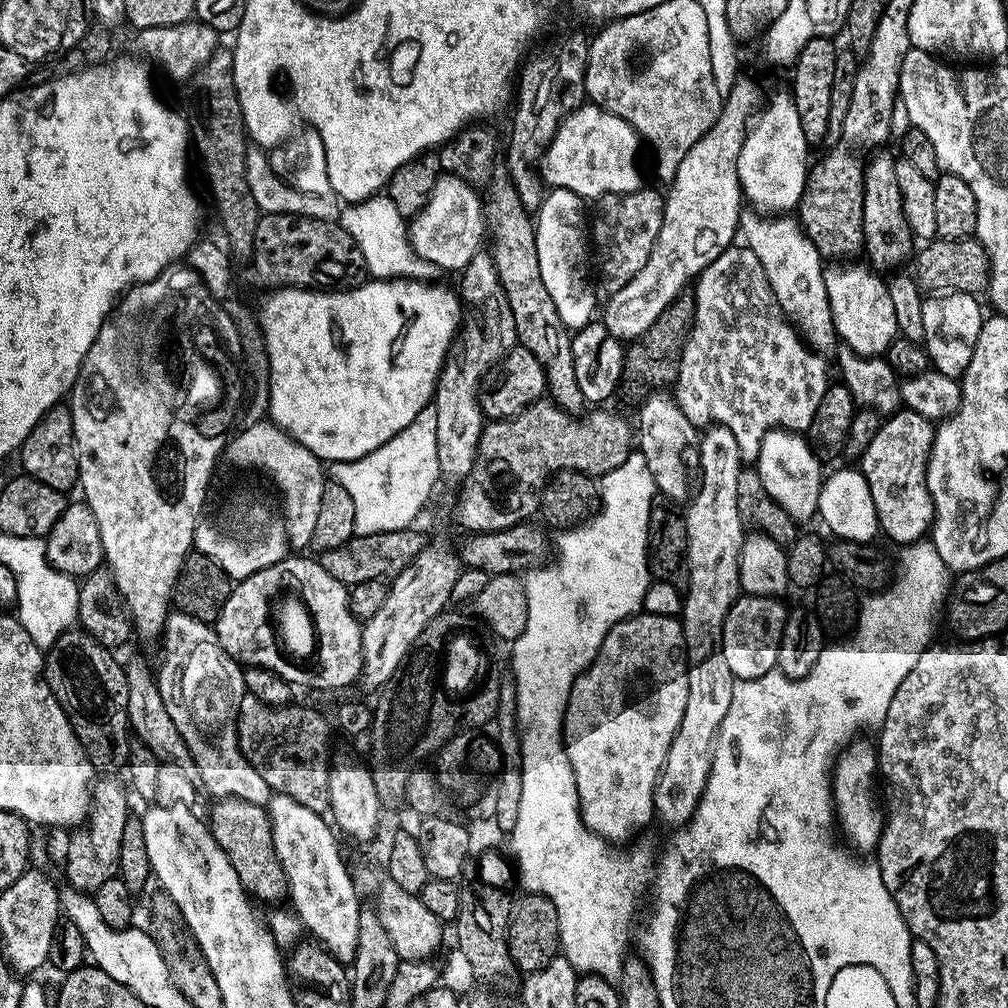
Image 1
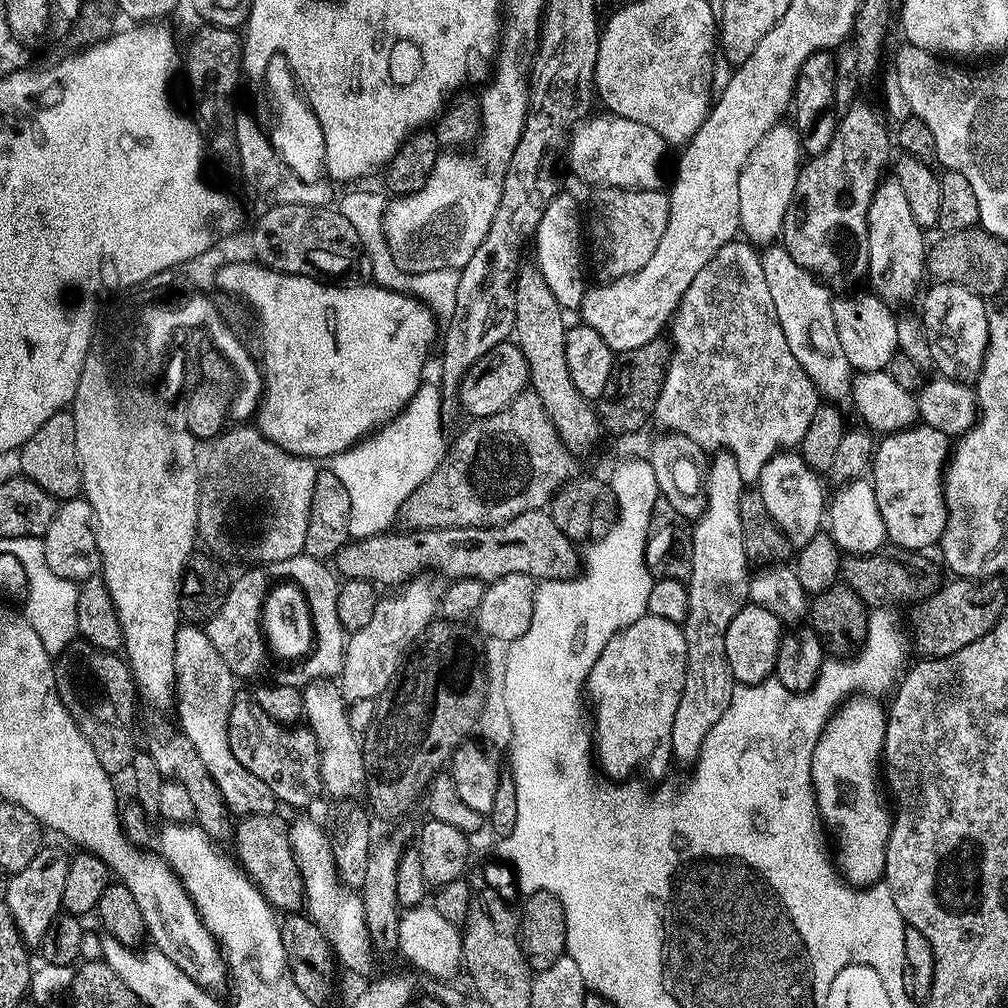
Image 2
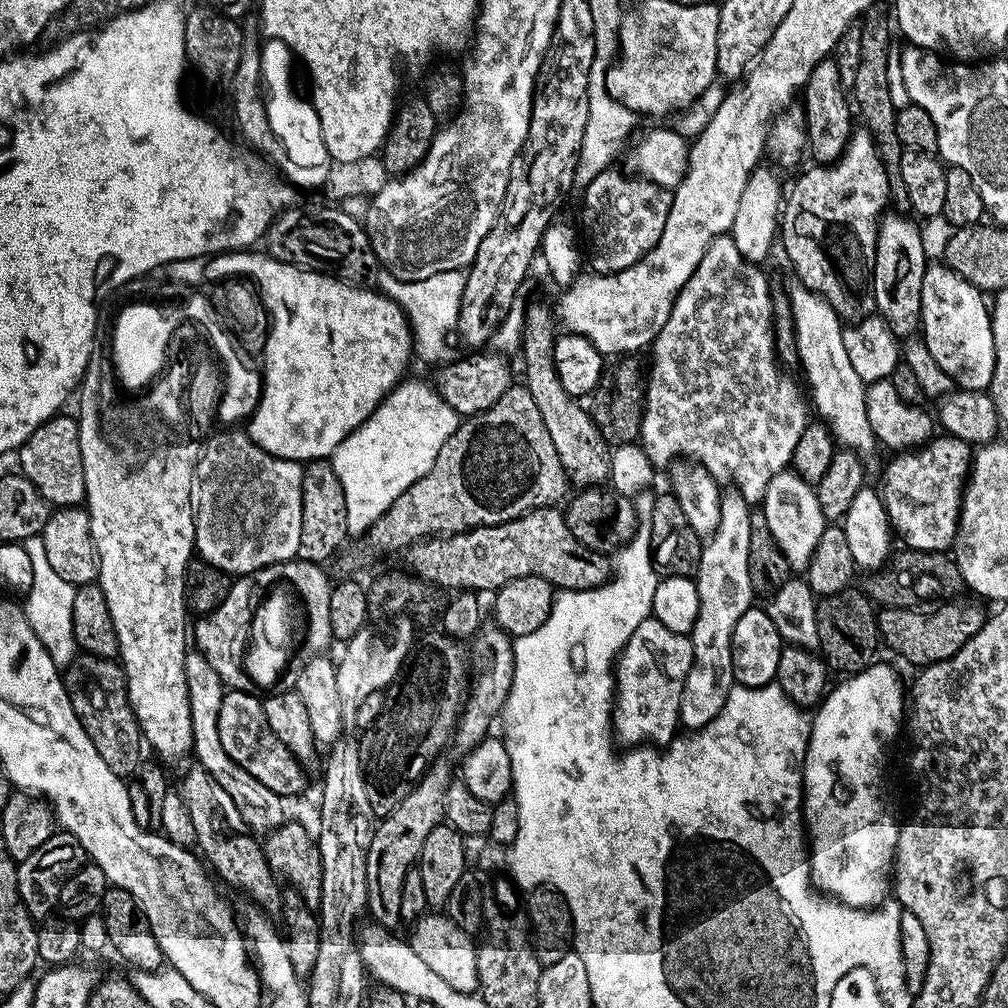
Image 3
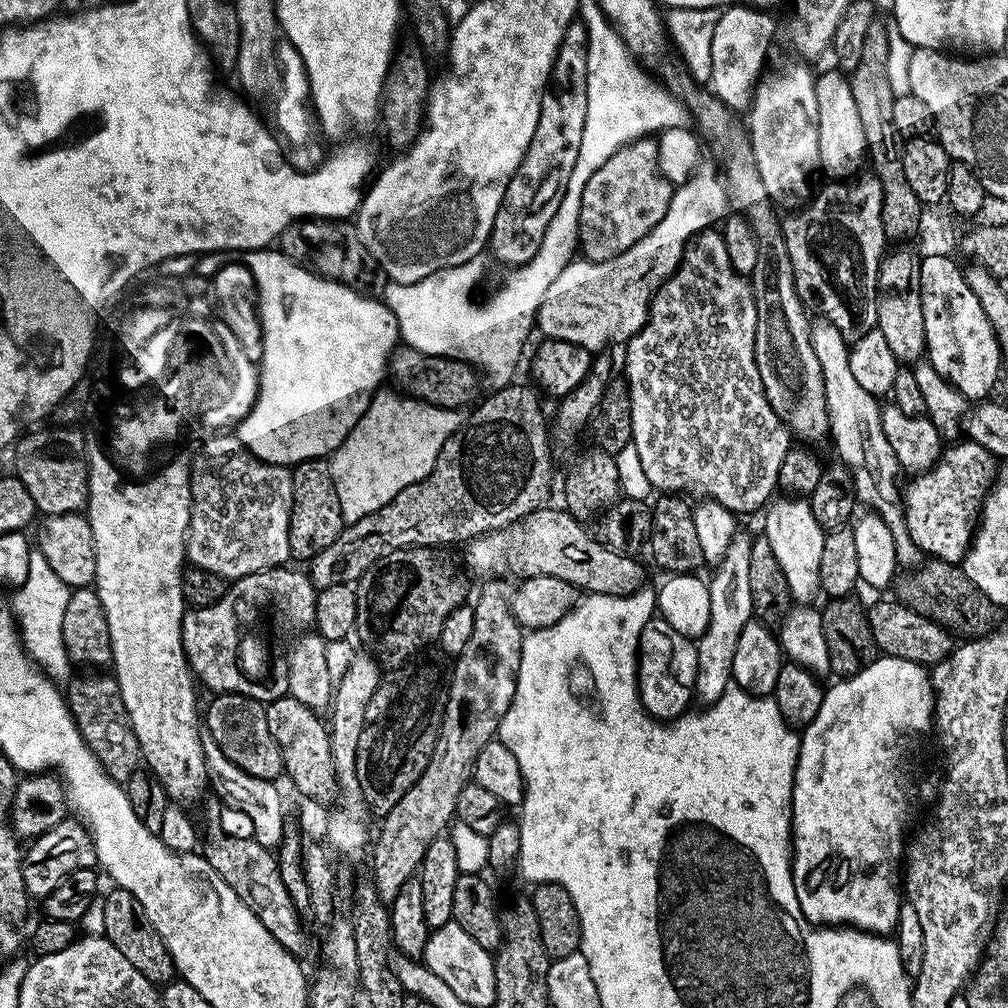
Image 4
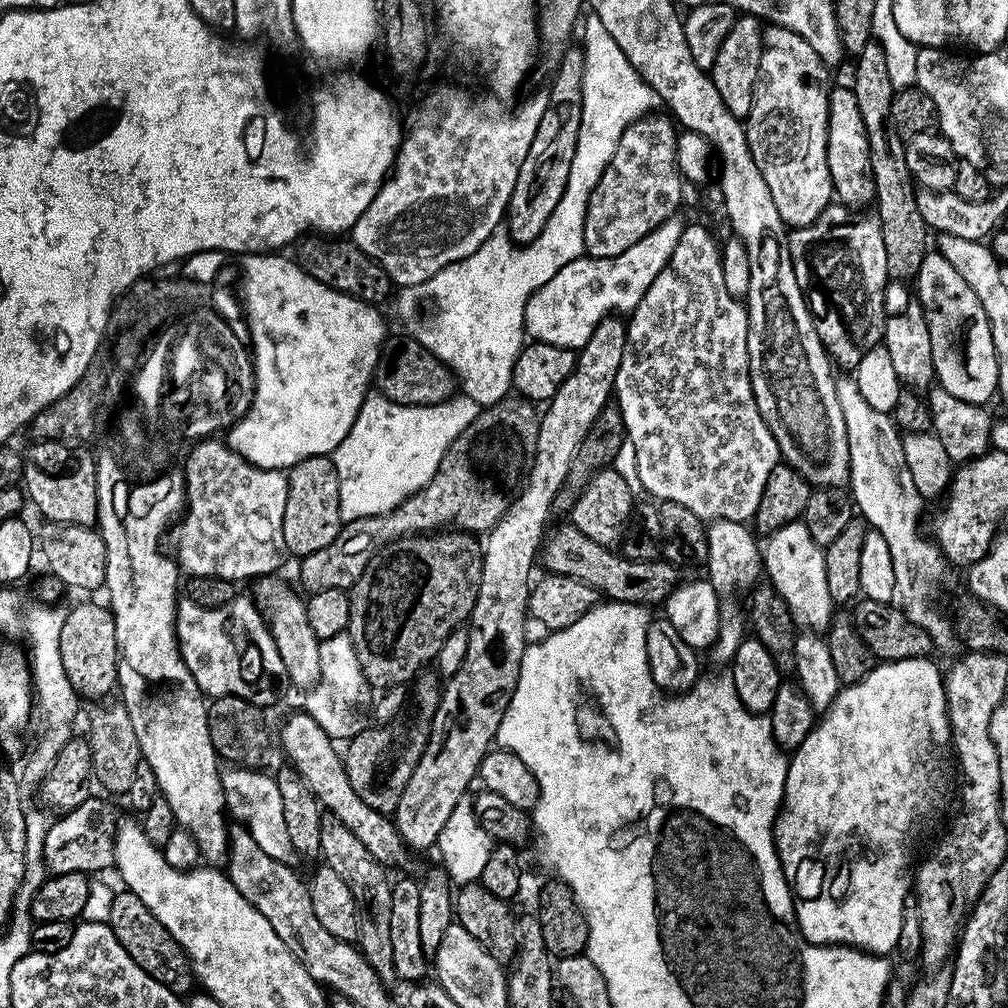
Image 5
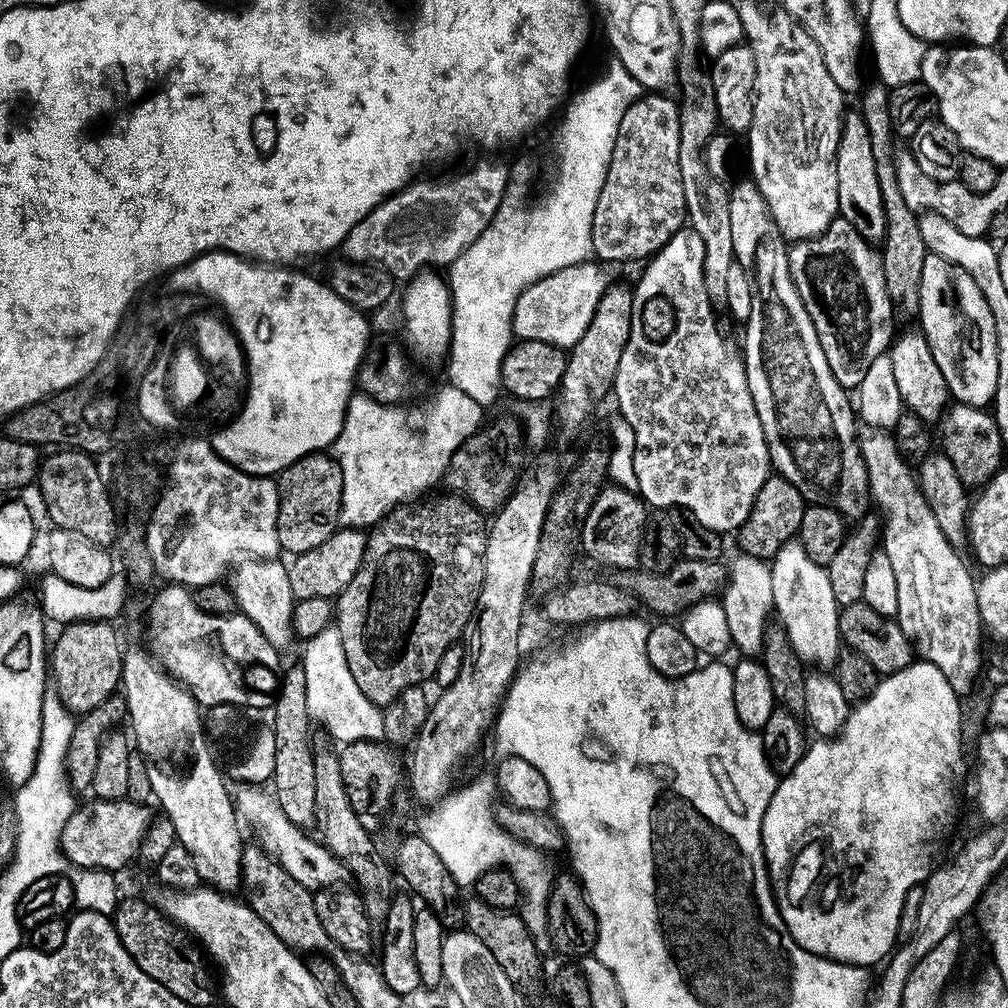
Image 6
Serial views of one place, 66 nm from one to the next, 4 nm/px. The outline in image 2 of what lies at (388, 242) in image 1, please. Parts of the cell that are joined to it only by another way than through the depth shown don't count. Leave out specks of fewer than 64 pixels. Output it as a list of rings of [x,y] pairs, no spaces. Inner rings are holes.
[[[352,190],[342,198],[340,196],[336,204],[337,211],[350,222],[350,226],[354,227],[360,241],[363,242],[364,251],[368,253],[370,276],[373,283],[381,288],[389,288],[395,292],[413,296],[415,300],[420,300],[423,304],[428,305],[437,317],[447,318],[451,316],[456,305],[457,269],[443,268],[442,270],[430,270],[429,272],[408,272],[398,268],[385,240],[383,219],[388,198],[383,191],[381,192]]]

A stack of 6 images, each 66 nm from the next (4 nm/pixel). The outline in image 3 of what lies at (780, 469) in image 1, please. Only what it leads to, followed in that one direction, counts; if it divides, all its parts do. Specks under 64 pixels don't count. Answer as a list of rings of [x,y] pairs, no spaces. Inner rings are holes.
[[[795,470],[779,472],[770,478],[770,484],[766,486],[762,507],[764,527],[770,530],[774,542],[778,542],[778,550],[786,554],[789,569],[796,574],[803,573],[814,554],[814,546],[818,546],[818,538],[822,538],[822,530],[826,527],[815,487],[807,484],[804,477]]]

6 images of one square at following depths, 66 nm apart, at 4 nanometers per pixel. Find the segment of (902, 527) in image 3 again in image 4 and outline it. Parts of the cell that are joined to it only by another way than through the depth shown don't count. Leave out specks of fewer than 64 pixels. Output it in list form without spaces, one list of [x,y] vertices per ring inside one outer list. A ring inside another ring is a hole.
[[[969,438],[961,439],[941,451],[939,460],[934,467],[927,472],[913,475],[912,480],[902,492],[902,507],[904,510],[904,521],[906,530],[914,542],[914,546],[920,548],[921,553],[937,560],[944,560],[947,563],[959,565],[972,542],[972,537],[978,527],[980,505],[984,503],[998,471],[998,460],[990,450],[984,449]]]

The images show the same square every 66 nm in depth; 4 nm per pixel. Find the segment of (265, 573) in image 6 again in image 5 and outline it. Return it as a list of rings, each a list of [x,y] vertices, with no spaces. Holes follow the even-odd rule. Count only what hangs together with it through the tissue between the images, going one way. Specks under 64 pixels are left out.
[[[275,575],[261,576],[255,581],[256,604],[268,623],[270,640],[276,643],[276,652],[280,655],[280,664],[288,675],[288,680],[296,688],[311,690],[319,681],[319,648],[321,641],[316,639],[314,630],[310,630],[308,609],[301,593],[295,587],[287,588]]]

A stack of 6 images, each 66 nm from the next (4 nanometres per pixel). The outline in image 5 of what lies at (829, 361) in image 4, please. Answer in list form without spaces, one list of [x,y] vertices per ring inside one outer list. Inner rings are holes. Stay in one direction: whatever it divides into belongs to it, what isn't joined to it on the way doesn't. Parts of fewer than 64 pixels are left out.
[[[841,375],[836,381],[836,393],[838,394],[838,406],[842,406],[842,419],[846,422],[846,438],[850,446],[850,474],[848,481],[850,483],[850,496],[858,509],[859,515],[875,531],[886,538],[886,547],[890,550],[890,580],[900,591],[900,596],[904,599],[902,611],[908,620],[922,630],[926,630],[932,638],[932,643],[937,649],[948,648],[954,641],[953,621],[940,613],[940,608],[936,605],[936,599],[940,596],[940,583],[944,580],[944,567],[946,561],[944,553],[940,550],[940,545],[928,540],[920,533],[920,515],[924,512],[925,497],[918,494],[914,486],[914,478],[910,478],[910,466],[906,466],[904,457],[904,441],[902,433],[896,426],[895,419],[889,413],[882,410],[874,410],[866,398],[858,390],[855,379],[851,375]]]

